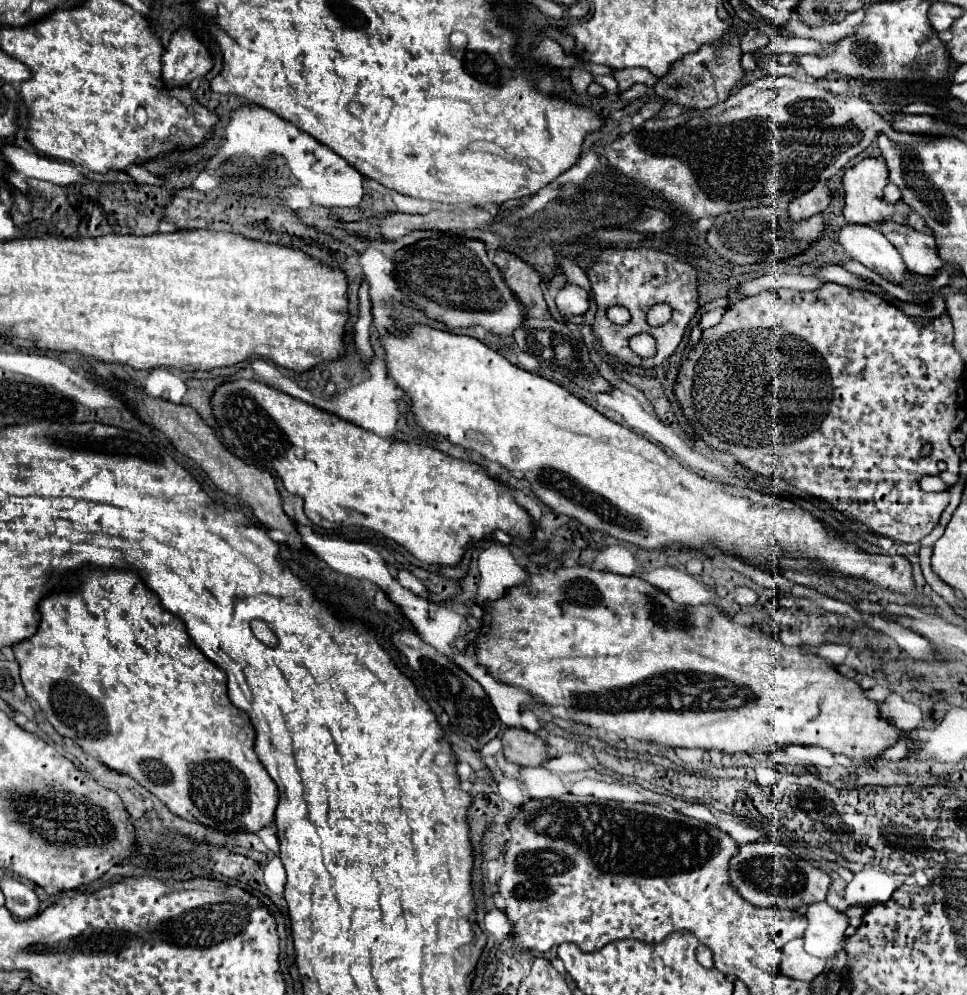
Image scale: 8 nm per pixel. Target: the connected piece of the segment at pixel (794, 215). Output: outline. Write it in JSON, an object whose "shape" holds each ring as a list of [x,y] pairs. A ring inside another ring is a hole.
{"shape":[[[826,184],[814,186],[806,194],[796,198],[794,202],[790,202],[788,218],[798,222],[798,220],[806,220],[814,214],[820,214],[828,206],[828,196],[830,196],[830,188]]]}

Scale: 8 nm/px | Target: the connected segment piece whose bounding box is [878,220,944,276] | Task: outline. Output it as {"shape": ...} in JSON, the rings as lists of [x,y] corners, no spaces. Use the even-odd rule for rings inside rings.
{"shape":[[[894,220],[880,222],[878,230],[892,242],[892,246],[900,252],[904,258],[904,264],[920,274],[934,276],[936,270],[944,264],[944,260],[936,254],[936,240],[930,234],[916,232],[904,224],[898,224]]]}

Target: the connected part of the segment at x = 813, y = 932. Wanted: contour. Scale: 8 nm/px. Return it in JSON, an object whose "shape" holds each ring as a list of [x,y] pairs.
{"shape":[[[826,902],[808,906],[808,928],[804,932],[804,950],[818,958],[830,958],[840,950],[840,940],[848,926],[848,918],[830,908]]]}

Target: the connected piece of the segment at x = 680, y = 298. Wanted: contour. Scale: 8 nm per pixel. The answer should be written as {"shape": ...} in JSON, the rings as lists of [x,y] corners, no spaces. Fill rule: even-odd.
{"shape":[[[606,248],[598,260],[594,260],[588,268],[588,280],[590,280],[590,288],[594,294],[594,302],[598,306],[596,312],[596,320],[592,324],[592,336],[594,340],[600,344],[600,348],[626,364],[632,366],[642,366],[642,368],[654,368],[658,364],[662,364],[668,356],[674,354],[674,350],[678,348],[684,330],[688,326],[688,322],[692,320],[692,316],[696,314],[698,308],[698,272],[692,264],[688,264],[684,258],[678,258],[674,254],[666,254],[662,250],[654,250],[654,248],[642,248],[642,252],[638,248],[634,250],[614,250],[614,248]],[[660,302],[668,302],[674,308],[674,316],[668,324],[664,326],[650,326],[646,322],[646,314],[654,304]],[[610,306],[624,306],[630,310],[630,322],[624,326],[618,326],[614,322],[610,322],[606,318],[606,308]],[[650,330],[650,334],[656,338],[658,342],[658,352],[654,358],[638,358],[630,348],[628,348],[628,338],[640,332]]]}

